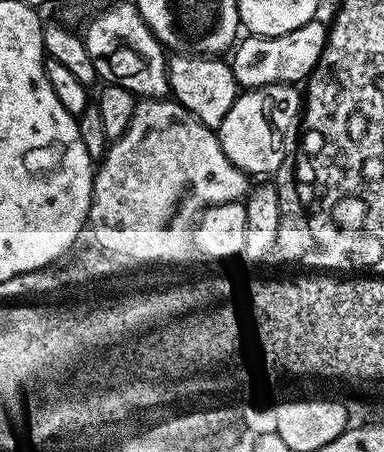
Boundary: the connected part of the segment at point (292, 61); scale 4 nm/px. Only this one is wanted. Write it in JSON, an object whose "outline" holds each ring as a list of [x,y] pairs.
{"outline":[[[317,18],[309,20],[299,26],[299,30],[291,30],[282,36],[246,35],[246,40],[242,39],[231,52],[231,67],[238,85],[248,90],[262,88],[268,84],[296,85],[297,80],[304,81],[309,78],[318,65],[325,43],[329,40],[328,27],[324,23],[321,25],[319,21]]]}

